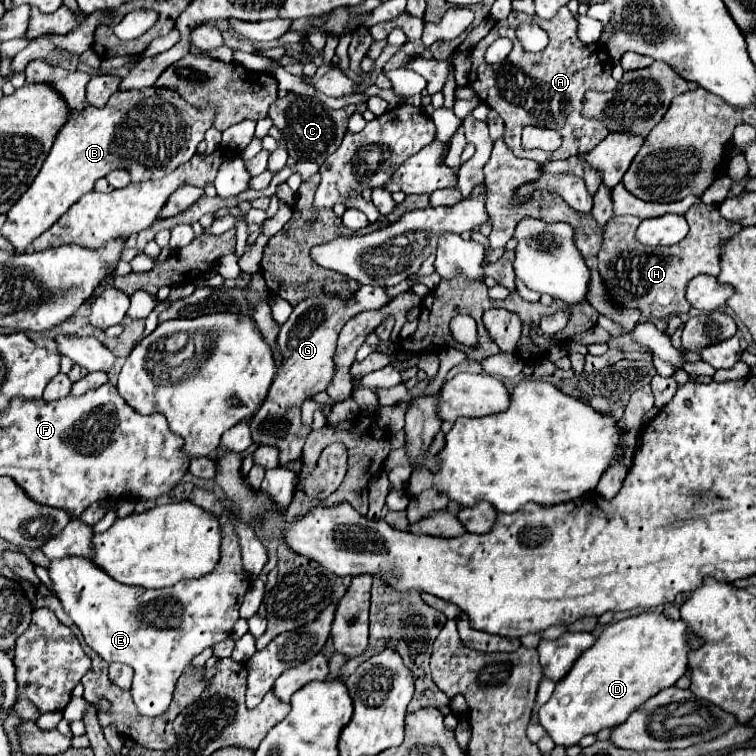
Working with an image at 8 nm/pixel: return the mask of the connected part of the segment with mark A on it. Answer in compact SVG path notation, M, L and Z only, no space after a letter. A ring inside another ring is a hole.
M562 7L550 21L544 21L536 15L526 15L512 11L506 19L494 23L490 33L470 51L472 69L468 73L468 83L476 91L476 95L490 105L504 121L504 141L512 149L514 155L530 157L520 149L520 135L526 125L550 127L562 135L562 147L550 153L550 159L568 159L572 155L582 155L594 149L610 131L594 117L584 117L584 93L594 89L600 93L608 93L616 87L612 79L612 59L601 42L582 43L578 39L578 21L570 15L568 7ZM524 23L538 23L550 37L550 43L540 53L530 53L522 47L516 37L516 29ZM498 37L508 37L512 41L510 55L496 65L488 65L484 61L484 51Z

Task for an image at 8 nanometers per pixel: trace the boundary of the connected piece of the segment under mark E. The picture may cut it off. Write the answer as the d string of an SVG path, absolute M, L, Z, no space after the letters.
M194 489L188 499L208 509L208 513L218 515L224 525L220 565L200 579L180 581L168 589L144 589L112 579L88 557L62 557L48 565L54 593L62 601L68 617L80 627L86 645L108 663L118 661L134 667L130 693L138 711L148 717L162 715L170 707L176 679L184 667L206 647L224 641L232 633L238 621L240 601L250 587L230 519L232 511L228 511L214 493L204 489Z

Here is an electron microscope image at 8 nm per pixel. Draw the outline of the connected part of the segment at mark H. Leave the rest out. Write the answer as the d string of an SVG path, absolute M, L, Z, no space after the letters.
M698 203L686 215L690 225L688 235L670 247L646 247L634 237L634 217L612 217L604 227L604 245L598 253L598 269L604 277L616 303L642 309L648 319L662 319L670 313L686 313L686 287L692 277L700 273L720 273L720 249L722 245L742 231L740 223L732 223L720 217L716 205Z

